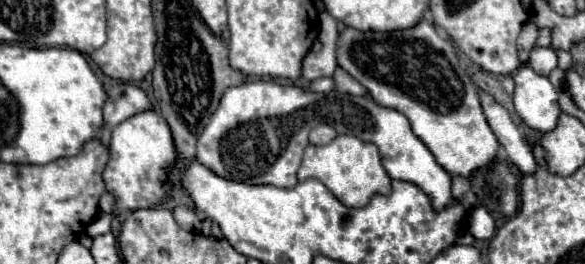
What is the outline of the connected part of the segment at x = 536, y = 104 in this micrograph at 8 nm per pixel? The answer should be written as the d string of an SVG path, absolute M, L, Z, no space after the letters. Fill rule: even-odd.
M519 67L513 73L515 79L515 111L535 131L547 133L557 127L559 119L559 93L551 81L537 75L531 67Z

